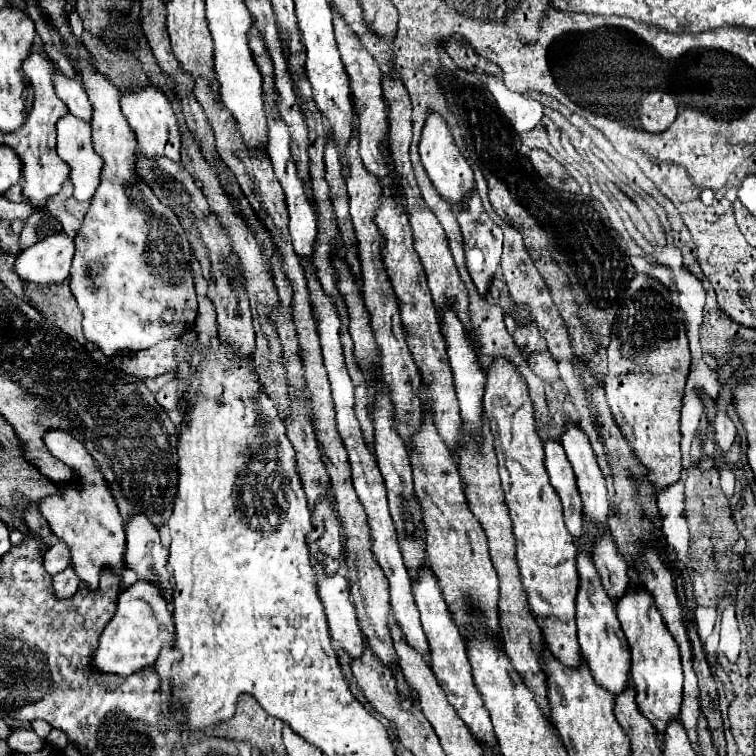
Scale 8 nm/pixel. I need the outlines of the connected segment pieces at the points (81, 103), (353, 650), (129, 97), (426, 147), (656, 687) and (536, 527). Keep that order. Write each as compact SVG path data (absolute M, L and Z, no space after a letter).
M57 70L55 74L55 90L59 94L59 98L67 104L69 112L85 122L91 122L93 116L93 106L89 102L89 96L85 92L85 88L77 82L77 80L69 80L61 70Z
M319 562L315 564L315 572L317 572L319 598L325 606L327 620L329 620L331 638L341 642L343 650L347 650L353 658L361 658L365 642L349 596L349 580L343 574L325 576L323 566Z
M149 84L147 88L137 88L129 94L121 94L121 110L137 136L139 150L143 156L147 156L147 158L165 156L175 162L181 160L181 152L179 152L181 150L181 134L177 128L175 114L171 110L167 98L163 96L163 92L159 92L155 86Z
M431 112L429 118L427 118L427 122L425 122L423 136L421 136L421 142L419 142L419 154L421 154L421 162L423 162L423 168L425 168L425 172L429 176L429 180L433 182L435 190L439 190L439 196L445 202L453 204L453 206L463 206L465 198L475 188L473 170L467 164L465 156L455 146L453 136L451 136L445 120L437 112Z
M629 586L627 594L617 602L617 616L631 646L631 684L637 694L635 702L641 714L653 724L653 728L663 734L667 724L679 720L681 714L683 670L679 648L669 634L661 614L653 606L653 598L647 594L647 590L635 590L633 586Z
M497 358L489 368L483 408L495 438L493 446L499 460L501 486L505 492L509 516L513 520L513 534L517 544L515 558L521 572L521 582L527 592L529 610L543 630L543 638L551 654L555 654L563 666L577 668L581 664L573 610L577 598L577 546L565 528L557 492L553 486L549 486L543 462L543 442L537 434L537 422L533 418L527 386L513 364L509 364L505 358Z

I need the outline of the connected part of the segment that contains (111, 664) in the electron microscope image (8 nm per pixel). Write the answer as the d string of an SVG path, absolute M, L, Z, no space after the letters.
M135 582L119 594L117 612L99 638L99 646L91 658L91 666L99 674L135 674L147 666L153 666L165 646L173 646L173 630L171 610L159 594L159 588L149 582Z

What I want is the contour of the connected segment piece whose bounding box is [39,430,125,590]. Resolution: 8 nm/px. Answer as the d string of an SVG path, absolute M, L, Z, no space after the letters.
M49 430L45 434L45 444L51 454L65 464L69 464L81 478L79 488L63 488L59 486L59 494L53 494L39 502L41 514L47 518L51 532L69 546L71 566L81 582L87 584L89 590L99 588L99 576L109 570L113 574L121 574L123 566L123 552L125 552L125 528L111 496L109 486L103 480L103 474L97 470L91 454L79 444L71 434L63 430Z

